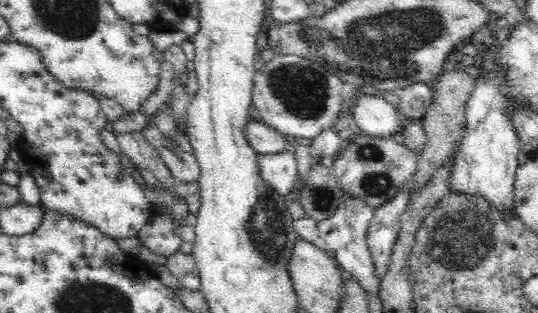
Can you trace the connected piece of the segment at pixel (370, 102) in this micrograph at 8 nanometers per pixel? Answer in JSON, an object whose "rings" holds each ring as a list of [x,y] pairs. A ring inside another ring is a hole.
{"rings":[[[364,94],[352,112],[360,134],[376,138],[397,137],[402,117],[383,97]]]}

